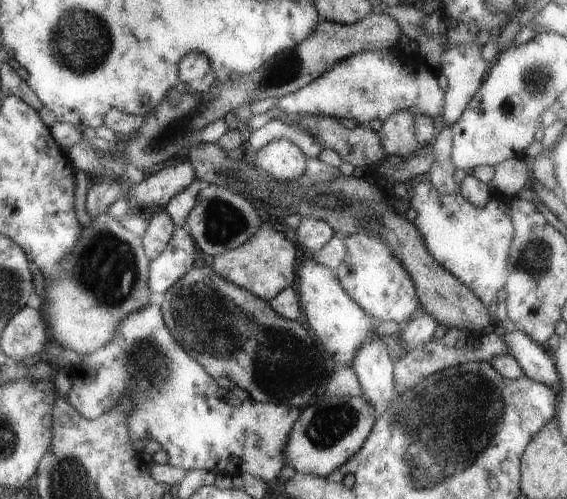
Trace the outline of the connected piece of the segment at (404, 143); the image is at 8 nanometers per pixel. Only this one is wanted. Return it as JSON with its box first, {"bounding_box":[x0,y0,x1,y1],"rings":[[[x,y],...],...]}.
{"bounding_box":[376,110,419,156],"rings":[[[395,110],[382,121],[376,131],[381,148],[386,156],[404,156],[416,154],[419,145],[414,138],[414,115],[409,110]]]}

